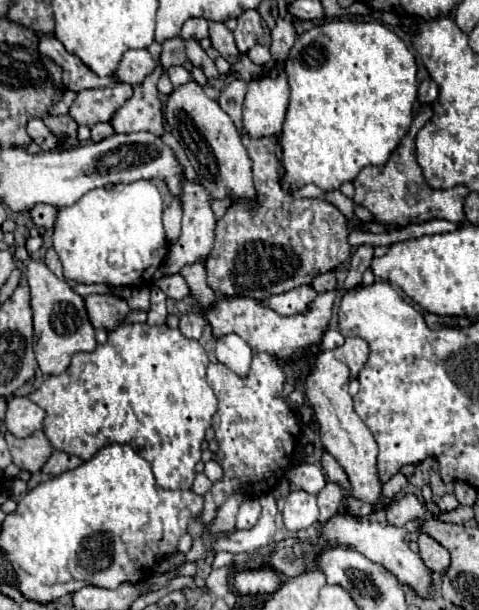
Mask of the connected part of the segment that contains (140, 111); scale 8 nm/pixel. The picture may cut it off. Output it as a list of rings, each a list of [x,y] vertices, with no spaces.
[[[157,64],[153,74],[147,76],[143,84],[135,86],[135,94],[111,118],[111,126],[115,132],[151,132],[155,136],[163,134],[161,102],[157,96],[157,80],[161,74],[161,64]]]

